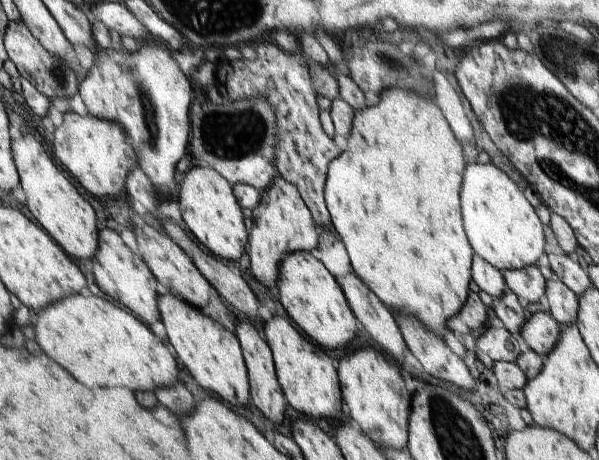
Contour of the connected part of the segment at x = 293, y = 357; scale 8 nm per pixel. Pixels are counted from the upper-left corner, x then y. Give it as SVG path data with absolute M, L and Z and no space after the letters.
M277 314L264 322L264 332L274 358L276 375L287 402L301 414L313 416L313 419L341 416L344 400L338 372L331 358L323 354L318 344L313 344L302 336L297 331L297 326L293 326L293 322L289 322L285 314Z

